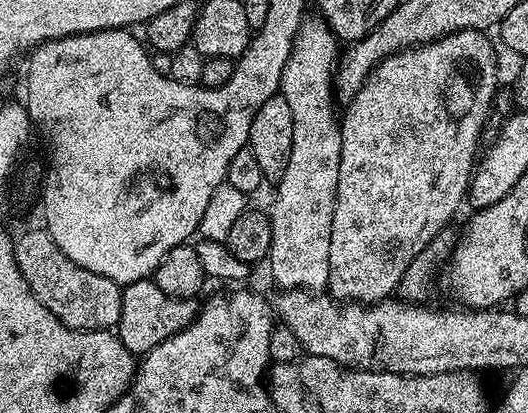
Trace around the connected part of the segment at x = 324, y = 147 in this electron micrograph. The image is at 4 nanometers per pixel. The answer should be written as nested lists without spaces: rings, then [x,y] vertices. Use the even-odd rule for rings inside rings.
[[[320,17],[306,18],[301,30],[293,38],[291,57],[283,69],[281,90],[279,94],[291,105],[293,118],[293,144],[291,161],[281,179],[276,180],[277,196],[273,199],[273,208],[267,211],[271,225],[271,249],[267,266],[278,283],[278,288],[286,291],[308,289],[320,292],[329,281],[329,254],[331,253],[331,221],[335,209],[335,197],[339,185],[339,161],[341,160],[341,124],[338,112],[333,112],[335,92],[333,76],[339,58],[339,40],[333,31]]]

